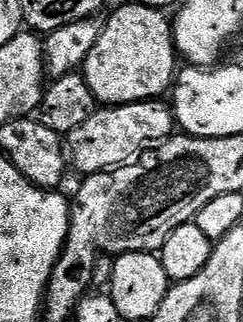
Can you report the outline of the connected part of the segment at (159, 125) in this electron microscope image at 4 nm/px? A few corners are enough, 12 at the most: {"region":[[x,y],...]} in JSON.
{"region":[[164,99],[97,108],[67,134],[80,175],[136,160],[177,132]]}

